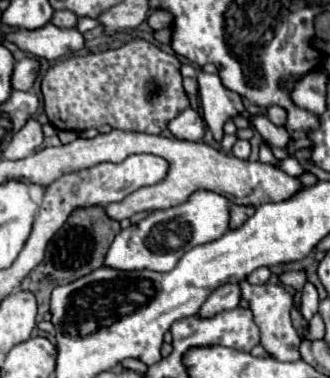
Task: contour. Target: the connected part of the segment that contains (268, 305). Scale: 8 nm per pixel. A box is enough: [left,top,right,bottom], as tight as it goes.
[239,280,301,360]

